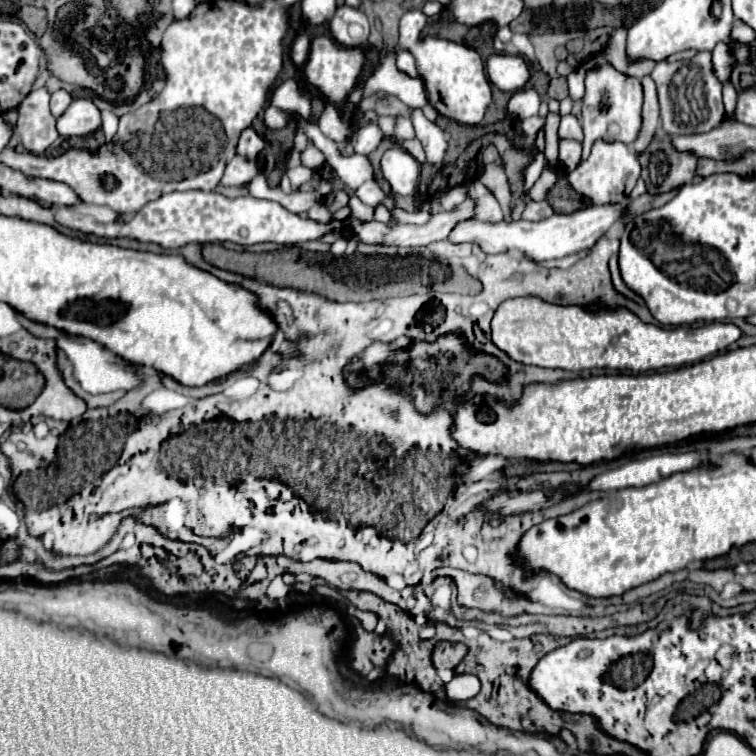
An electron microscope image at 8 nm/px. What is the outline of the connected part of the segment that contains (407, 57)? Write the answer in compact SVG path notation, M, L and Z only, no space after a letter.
M398 51L398 69L402 69L404 73L412 75L412 77L418 77L418 71L414 67L414 57L408 53L408 51Z

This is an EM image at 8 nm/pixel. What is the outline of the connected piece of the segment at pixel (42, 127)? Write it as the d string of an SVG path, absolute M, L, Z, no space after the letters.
M46 87L34 89L18 109L18 121L16 121L16 133L22 139L22 145L32 151L40 153L48 149L56 139L58 131L54 127L54 115L48 107L50 93Z

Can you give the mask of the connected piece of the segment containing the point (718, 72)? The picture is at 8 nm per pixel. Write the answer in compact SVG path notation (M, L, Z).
M718 43L714 47L712 65L714 65L714 75L718 77L718 81L728 83L732 69L734 69L734 57L730 55L730 47L726 43Z

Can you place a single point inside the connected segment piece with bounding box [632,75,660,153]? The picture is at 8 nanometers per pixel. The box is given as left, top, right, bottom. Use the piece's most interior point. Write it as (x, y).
(650, 117)

